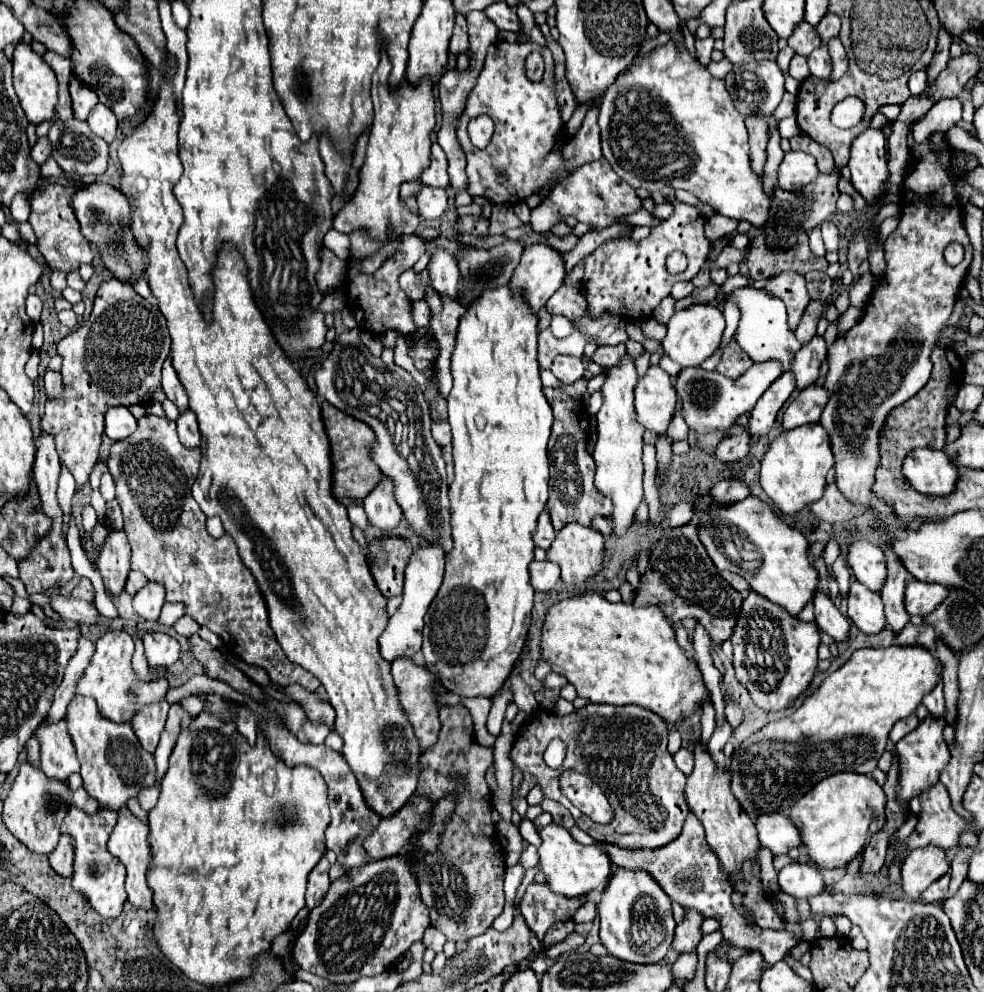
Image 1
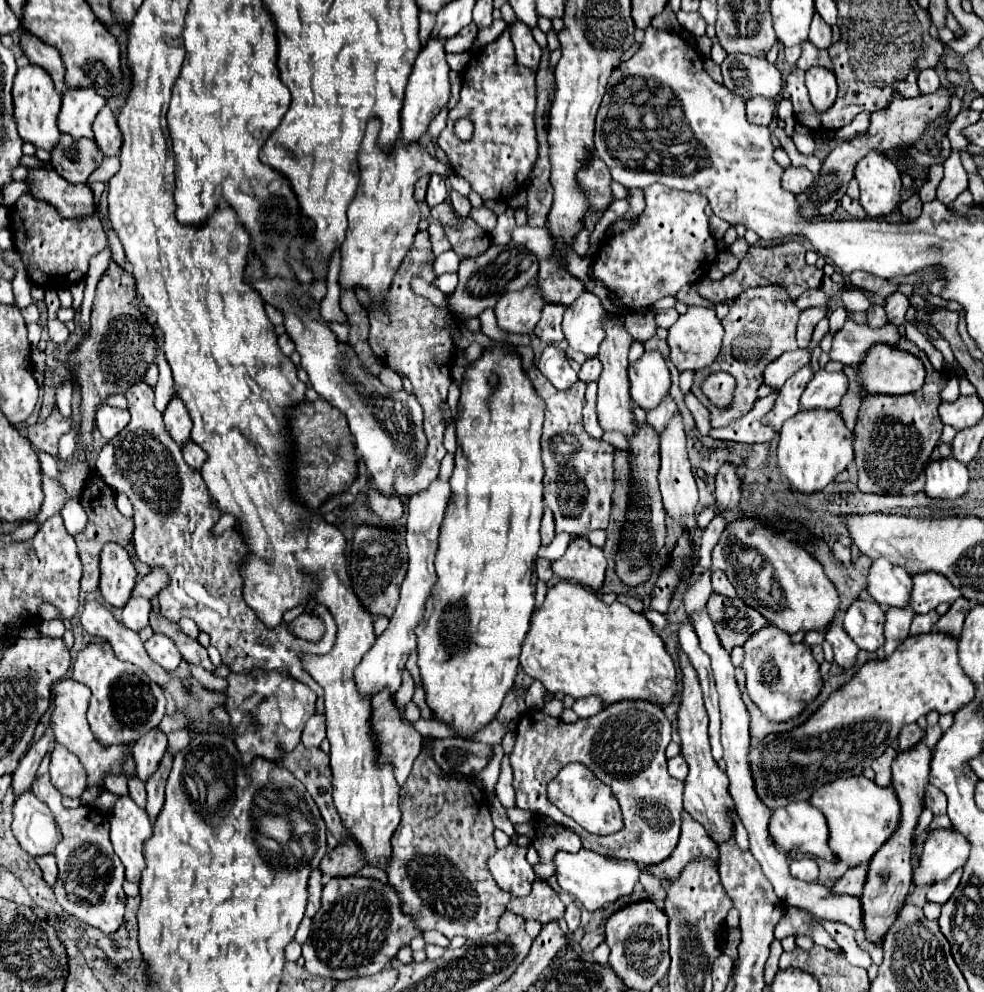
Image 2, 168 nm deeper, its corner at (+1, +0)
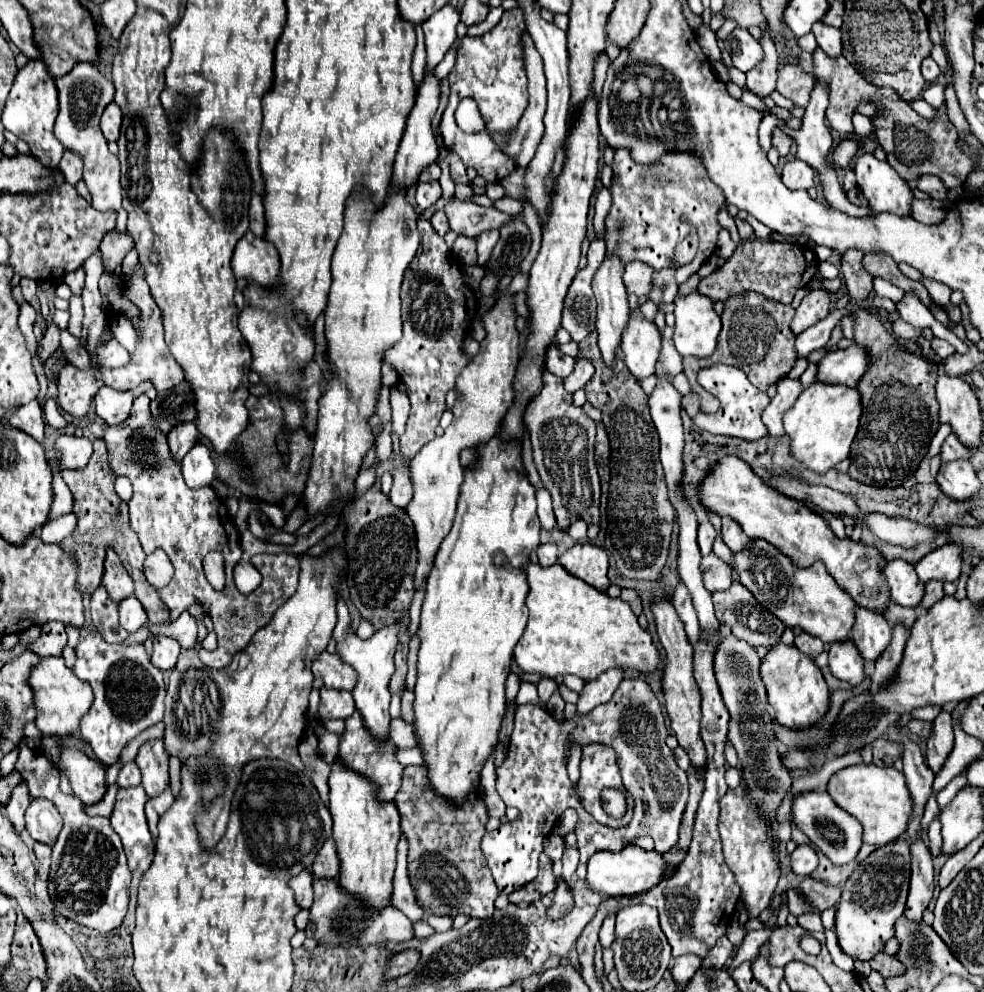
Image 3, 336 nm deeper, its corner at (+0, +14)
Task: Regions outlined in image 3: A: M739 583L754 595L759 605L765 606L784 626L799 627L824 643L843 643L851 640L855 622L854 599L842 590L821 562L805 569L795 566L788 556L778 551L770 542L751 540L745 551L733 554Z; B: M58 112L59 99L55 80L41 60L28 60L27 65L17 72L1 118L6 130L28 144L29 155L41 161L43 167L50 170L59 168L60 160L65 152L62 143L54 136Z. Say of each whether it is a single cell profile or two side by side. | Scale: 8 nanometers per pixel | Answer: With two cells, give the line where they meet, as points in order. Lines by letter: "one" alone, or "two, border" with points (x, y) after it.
A: one
B: one

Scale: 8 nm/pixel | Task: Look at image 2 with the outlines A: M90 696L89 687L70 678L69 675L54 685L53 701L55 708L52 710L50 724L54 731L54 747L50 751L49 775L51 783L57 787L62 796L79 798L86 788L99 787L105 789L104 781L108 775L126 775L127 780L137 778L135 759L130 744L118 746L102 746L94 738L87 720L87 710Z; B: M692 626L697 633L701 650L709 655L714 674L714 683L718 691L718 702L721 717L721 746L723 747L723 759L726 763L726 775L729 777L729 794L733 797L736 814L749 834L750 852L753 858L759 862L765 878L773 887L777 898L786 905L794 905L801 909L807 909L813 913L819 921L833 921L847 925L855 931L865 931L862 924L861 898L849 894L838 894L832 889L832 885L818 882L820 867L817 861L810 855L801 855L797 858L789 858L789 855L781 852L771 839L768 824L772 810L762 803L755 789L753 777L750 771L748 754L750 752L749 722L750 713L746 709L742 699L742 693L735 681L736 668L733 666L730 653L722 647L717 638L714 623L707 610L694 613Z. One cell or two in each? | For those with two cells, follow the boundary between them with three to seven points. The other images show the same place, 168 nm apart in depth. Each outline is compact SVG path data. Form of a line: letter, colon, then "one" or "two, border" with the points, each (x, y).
A: two, border (56, 742), (60, 742), (77, 757), (85, 772), (86, 787)
B: two, border (790, 859), (789, 871), (793, 876), (805, 881), (817, 880)

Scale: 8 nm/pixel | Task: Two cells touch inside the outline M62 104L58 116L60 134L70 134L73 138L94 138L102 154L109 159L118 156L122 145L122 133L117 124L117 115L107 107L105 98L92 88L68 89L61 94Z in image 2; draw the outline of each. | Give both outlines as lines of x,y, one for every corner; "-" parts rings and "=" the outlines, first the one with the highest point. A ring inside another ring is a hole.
65,88
61,96
62,104
58,116
60,134
70,134
75,139
94,138
93,121
105,107
105,98
92,88
=
107,105
94,119
92,131
96,145
107,159
118,156
122,145
122,133
117,124
117,115

